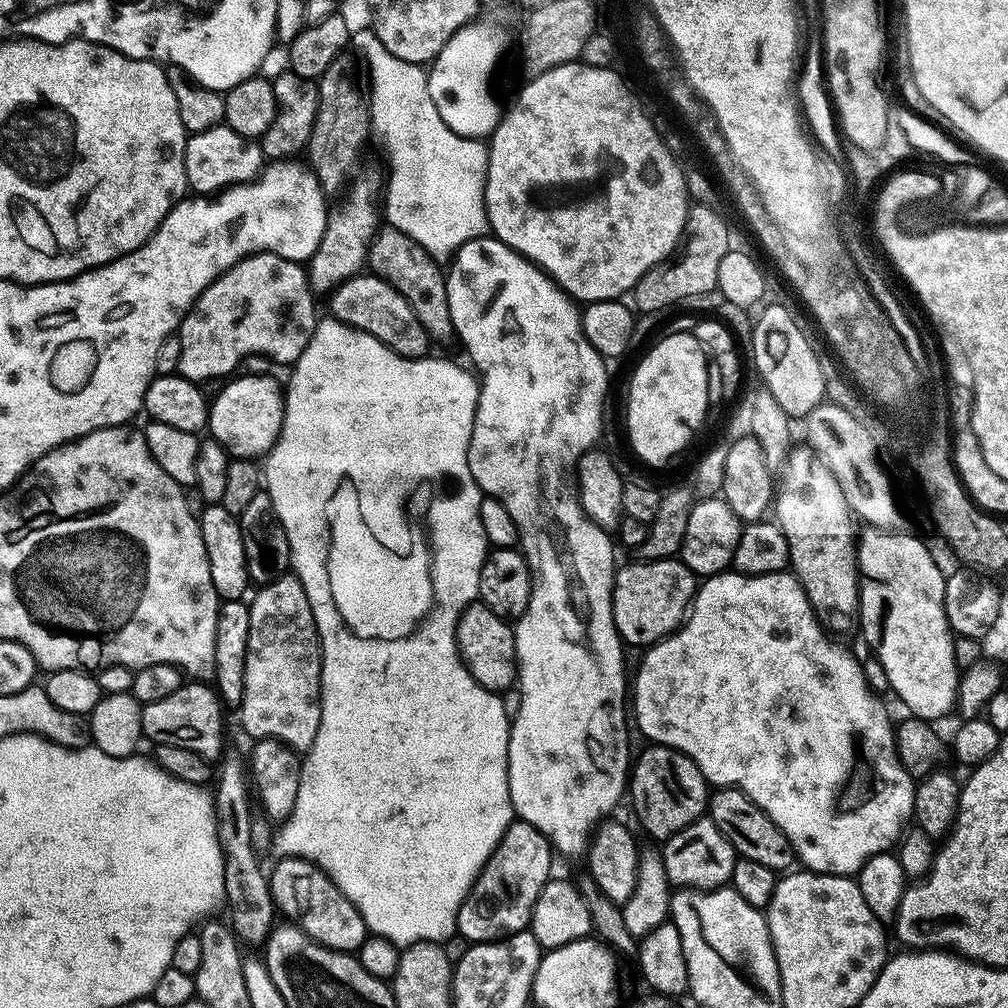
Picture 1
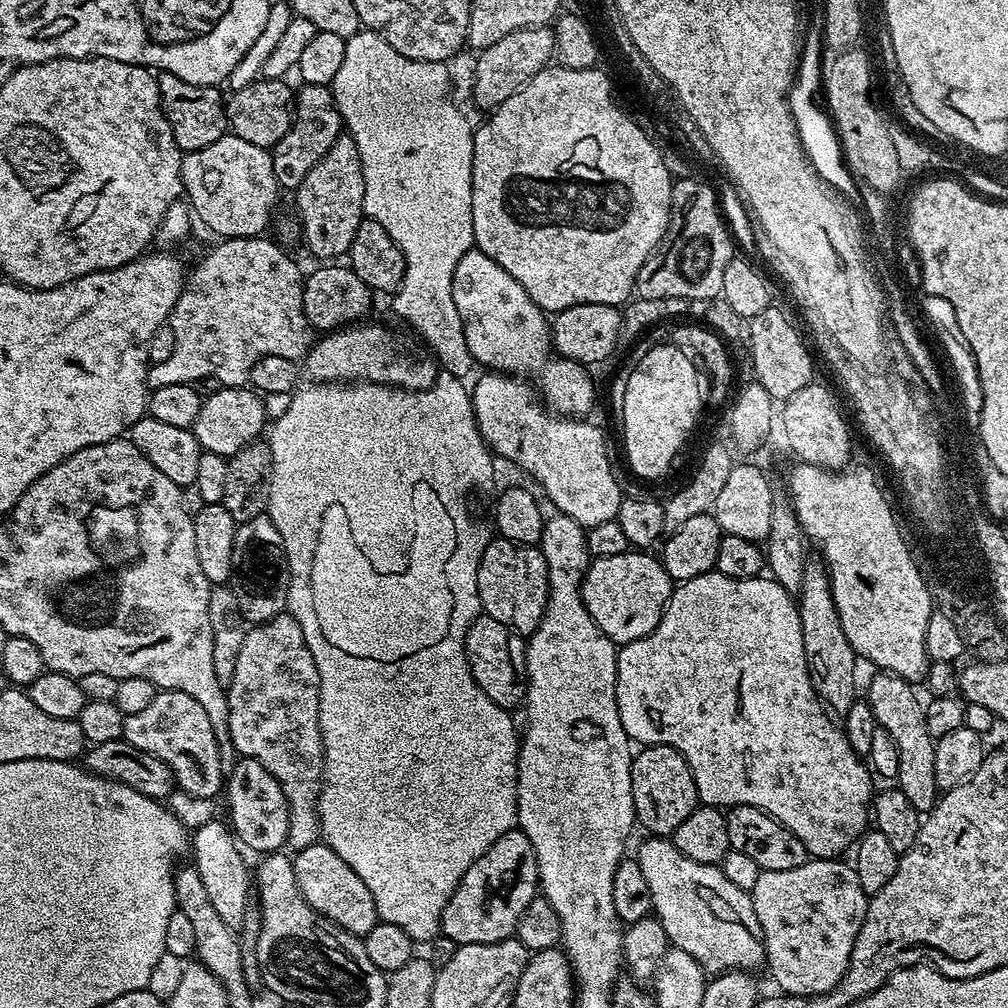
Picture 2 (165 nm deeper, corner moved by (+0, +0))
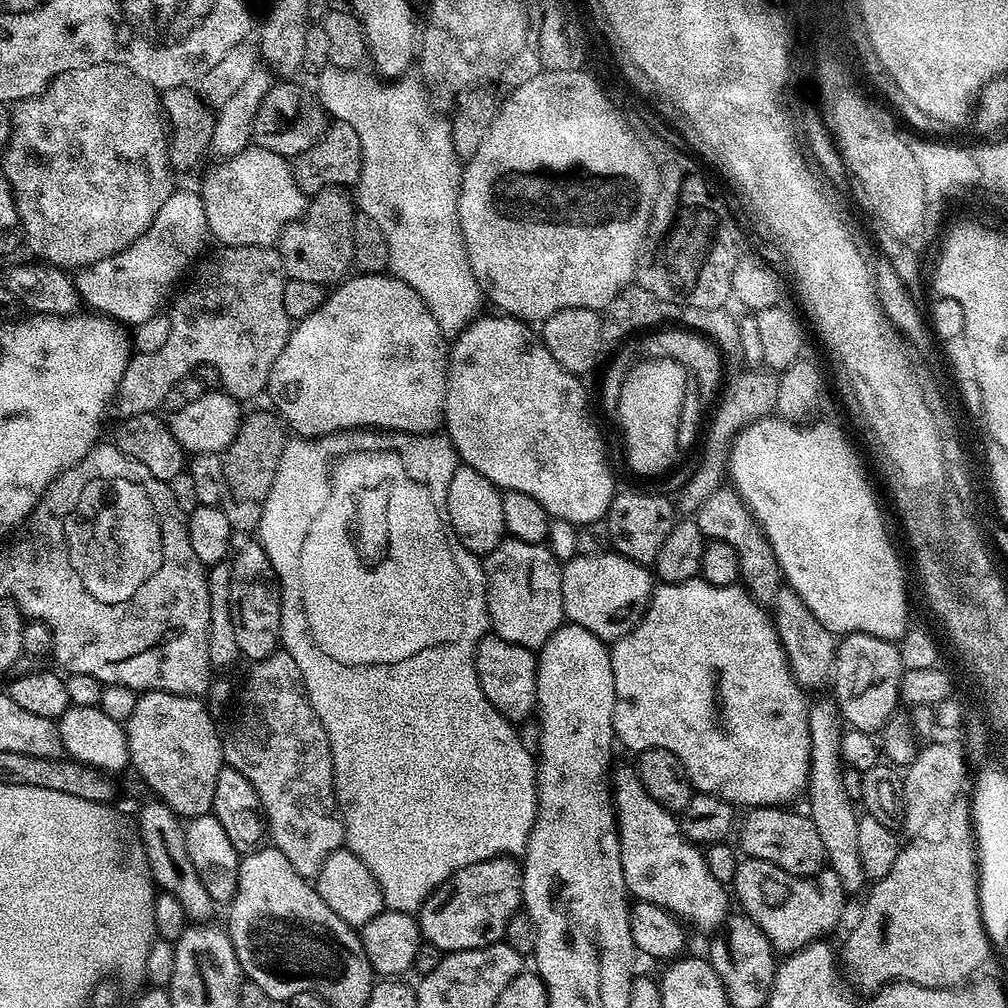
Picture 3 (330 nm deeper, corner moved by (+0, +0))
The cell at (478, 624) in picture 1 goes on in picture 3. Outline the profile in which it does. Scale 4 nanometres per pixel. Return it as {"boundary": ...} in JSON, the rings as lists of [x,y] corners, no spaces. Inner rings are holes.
{"boundary":[[[485,634],[476,647],[476,673],[482,686],[482,694],[507,719],[513,722],[523,722],[533,715],[536,708],[536,662],[533,649],[523,648],[514,642],[506,642],[506,638],[495,634]]]}

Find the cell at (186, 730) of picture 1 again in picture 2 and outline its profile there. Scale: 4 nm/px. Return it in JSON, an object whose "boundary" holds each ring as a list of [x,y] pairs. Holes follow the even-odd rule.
{"boundary":[[[157,691],[150,706],[139,714],[125,716],[123,739],[128,740],[130,746],[138,746],[138,750],[146,750],[146,754],[154,754],[154,758],[166,762],[179,791],[188,796],[208,800],[219,788],[221,791],[225,783],[226,772],[220,766],[220,748],[214,738],[214,726],[210,726],[210,714],[206,714],[190,694]]]}

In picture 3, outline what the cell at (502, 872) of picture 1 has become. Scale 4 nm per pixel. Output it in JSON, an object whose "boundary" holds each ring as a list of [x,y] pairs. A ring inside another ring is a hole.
{"boundary":[[[495,856],[474,862],[474,866],[466,866],[455,872],[445,884],[440,884],[428,895],[424,904],[419,905],[418,919],[423,939],[444,954],[499,944],[504,939],[508,919],[521,911],[523,899],[524,874],[521,865],[513,857]]]}

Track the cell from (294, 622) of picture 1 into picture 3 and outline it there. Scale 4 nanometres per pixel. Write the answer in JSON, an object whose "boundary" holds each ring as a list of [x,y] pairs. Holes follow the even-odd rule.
{"boundary":[[[283,650],[274,651],[270,653],[266,659],[255,661],[249,668],[252,669],[249,670],[248,677],[241,682],[240,688],[238,684],[234,692],[234,704],[236,700],[236,709],[232,712],[232,721],[229,722],[228,729],[223,729],[222,732],[224,763],[227,767],[238,770],[238,774],[242,774],[242,778],[246,778],[250,782],[250,786],[254,786],[254,790],[260,799],[260,804],[264,808],[266,832],[270,837],[271,843],[279,852],[286,854],[286,858],[290,858],[290,866],[294,866],[294,870],[298,870],[300,876],[315,878],[318,874],[318,870],[322,866],[322,862],[326,862],[326,858],[330,858],[330,854],[337,852],[344,844],[344,821],[337,815],[338,809],[336,806],[334,770],[332,769],[332,751],[330,750],[328,735],[322,726],[322,722],[318,718],[318,714],[314,714],[314,710],[310,706],[308,692],[304,688],[304,679],[298,670],[298,662],[294,662],[294,658],[290,658],[288,652]]]}

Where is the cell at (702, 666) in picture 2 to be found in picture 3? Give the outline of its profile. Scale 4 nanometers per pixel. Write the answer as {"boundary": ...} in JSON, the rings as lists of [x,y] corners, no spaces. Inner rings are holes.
{"boundary":[[[703,578],[695,580],[687,580],[681,584],[665,584],[661,583],[659,587],[652,593],[652,600],[648,604],[648,609],[645,610],[644,616],[641,618],[640,623],[628,632],[626,635],[620,637],[615,641],[610,648],[612,654],[612,669],[614,670],[614,690],[616,691],[616,701],[614,702],[614,714],[612,715],[612,731],[615,739],[620,740],[629,748],[633,754],[645,752],[647,748],[661,748],[662,750],[670,750],[670,754],[674,754],[674,758],[680,760],[681,766],[684,767],[684,773],[688,776],[688,781],[692,783],[693,789],[697,793],[706,796],[717,796],[722,798],[727,804],[739,806],[744,804],[745,809],[750,808],[771,808],[773,806],[788,806],[791,805],[791,800],[796,800],[805,795],[808,787],[808,771],[810,770],[810,734],[808,733],[808,704],[804,696],[806,696],[805,689],[801,688],[798,681],[792,676],[792,671],[788,665],[788,659],[784,653],[782,642],[776,633],[776,625],[772,623],[771,615],[766,611],[765,605],[759,600],[755,600],[750,595],[747,588],[743,586],[733,586],[730,588],[719,588],[713,584],[708,584]]]}

